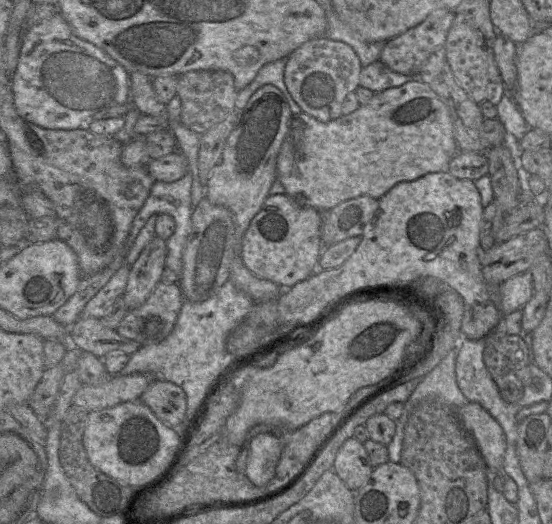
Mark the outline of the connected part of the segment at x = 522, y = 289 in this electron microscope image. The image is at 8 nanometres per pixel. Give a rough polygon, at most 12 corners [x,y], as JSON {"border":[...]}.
{"border":[[530,271],[497,287],[502,316],[521,309],[533,296]]}

